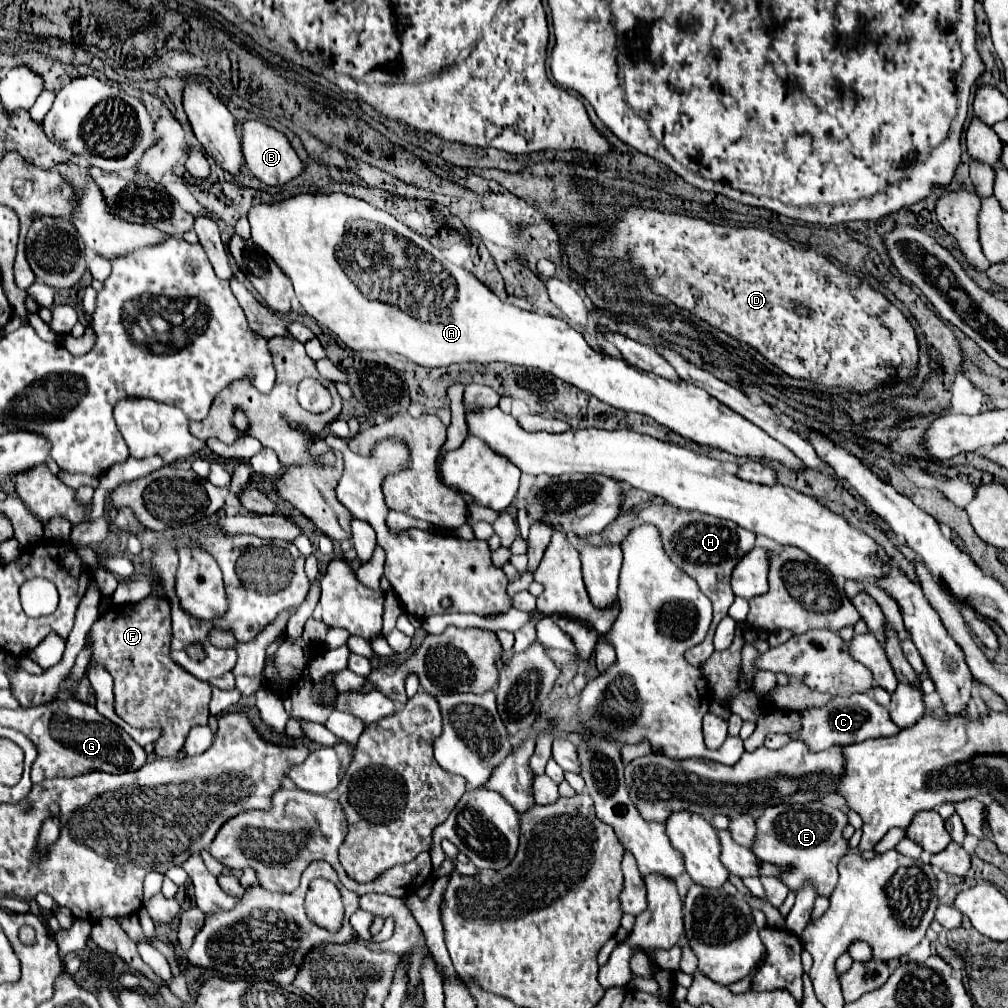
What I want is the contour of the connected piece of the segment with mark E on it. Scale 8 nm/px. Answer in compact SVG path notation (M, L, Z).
M823 802L811 804L779 804L765 808L757 818L757 842L753 852L759 860L787 868L781 872L781 882L791 892L797 892L807 882L813 882L817 896L829 896L837 884L837 864L849 852L849 840L843 838L843 828L849 824L843 810L825 806Z

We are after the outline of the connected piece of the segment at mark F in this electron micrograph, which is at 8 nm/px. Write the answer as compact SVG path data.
M153 594L135 604L111 606L87 634L87 646L93 652L91 666L105 666L115 682L117 714L135 728L161 732L155 742L157 756L177 756L189 730L209 722L211 684L197 680L169 660L171 636L171 608L169 600L161 594Z

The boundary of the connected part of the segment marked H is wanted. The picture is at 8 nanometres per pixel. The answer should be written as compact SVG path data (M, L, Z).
M665 502L665 504L655 504L655 506L649 506L649 508L641 510L633 524L625 524L625 526L613 524L611 528L605 530L603 540L619 544L629 534L629 530L633 526L639 526L643 522L655 524L659 528L661 538L663 538L663 546L665 546L665 552L669 554L669 558L683 572L687 572L695 582L699 582L701 592L713 602L713 624L707 632L707 638L701 644L697 644L697 646L693 646L691 650L685 652L685 658L687 658L689 664L701 666L713 654L713 650L715 650L713 648L715 628L717 628L719 620L727 614L727 610L729 610L729 606L733 604L733 598L735 598L735 594L731 590L731 572L737 566L737 562L755 546L755 534L735 526L729 520L717 520L717 518L701 514L701 512L679 510L673 504Z

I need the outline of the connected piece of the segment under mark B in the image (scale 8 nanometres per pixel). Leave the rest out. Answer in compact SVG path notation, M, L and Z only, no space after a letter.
M245 120L241 124L241 152L243 152L243 158L249 166L249 170L253 172L253 176L257 176L267 186L287 184L289 180L293 180L295 176L299 176L303 172L303 162L299 160L297 152L293 150L291 142L287 140L287 136L275 128L265 126L259 120Z

